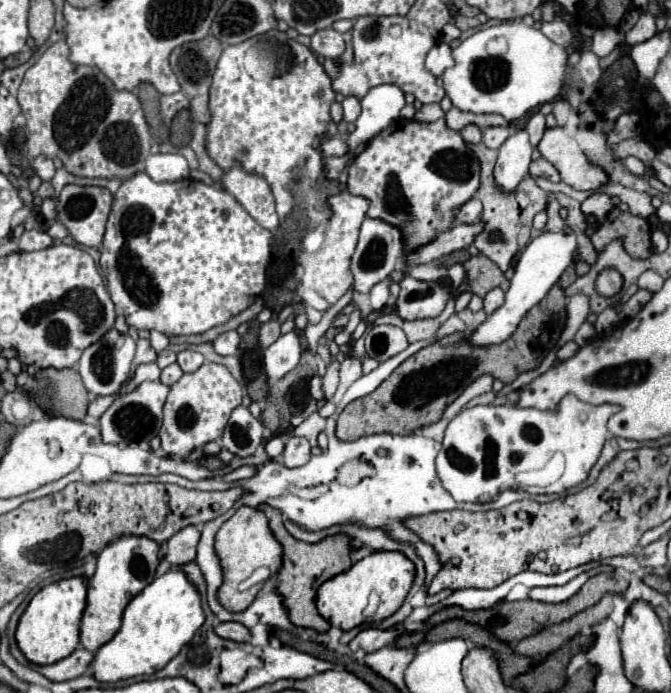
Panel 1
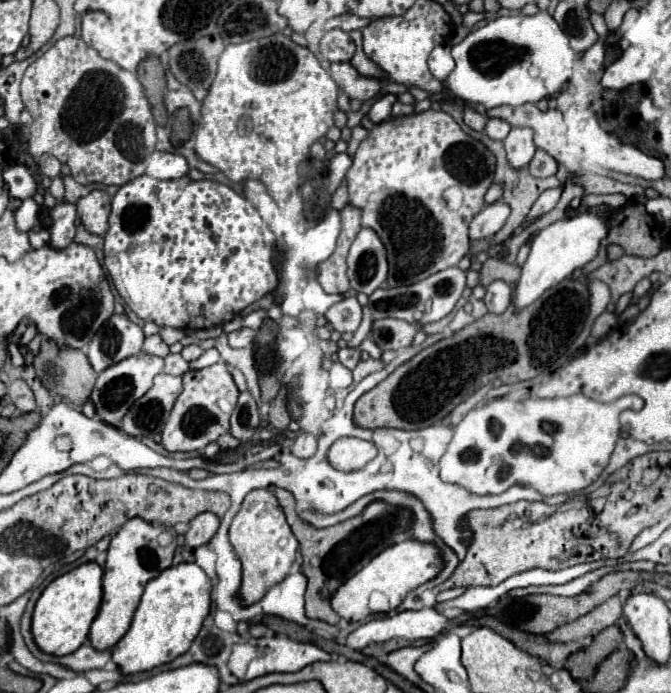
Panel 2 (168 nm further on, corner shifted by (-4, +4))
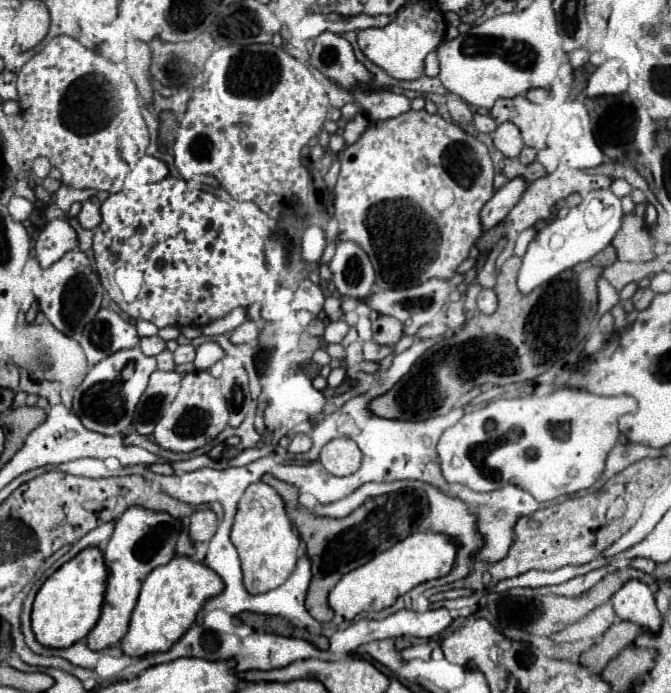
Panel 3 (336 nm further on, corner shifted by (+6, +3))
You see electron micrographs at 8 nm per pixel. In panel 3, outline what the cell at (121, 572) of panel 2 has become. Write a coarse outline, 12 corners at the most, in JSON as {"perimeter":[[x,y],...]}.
{"perimeter":[[130,506],[104,550],[110,570],[90,650],[118,644],[144,578],[176,556],[178,522]]}

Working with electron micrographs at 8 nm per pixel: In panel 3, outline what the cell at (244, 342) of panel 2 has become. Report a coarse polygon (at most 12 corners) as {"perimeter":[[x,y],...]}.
{"perimeter":[[246,320],[232,332],[234,344],[254,342],[260,328]]}

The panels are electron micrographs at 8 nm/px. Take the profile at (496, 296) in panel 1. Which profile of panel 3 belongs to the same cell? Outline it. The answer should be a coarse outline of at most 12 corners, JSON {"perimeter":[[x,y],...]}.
{"perimeter":[[484,288],[478,294],[478,310],[492,314],[496,310],[494,290]]}

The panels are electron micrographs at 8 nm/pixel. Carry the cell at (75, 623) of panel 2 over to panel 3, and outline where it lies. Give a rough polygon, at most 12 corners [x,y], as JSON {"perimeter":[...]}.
{"perimeter":[[92,546],[38,590],[36,640],[68,648],[96,626],[108,566]]}

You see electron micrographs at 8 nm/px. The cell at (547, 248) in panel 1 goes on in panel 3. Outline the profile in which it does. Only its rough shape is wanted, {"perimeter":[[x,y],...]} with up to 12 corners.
{"perimeter":[[610,188],[538,230],[520,292],[602,252],[624,210]]}

